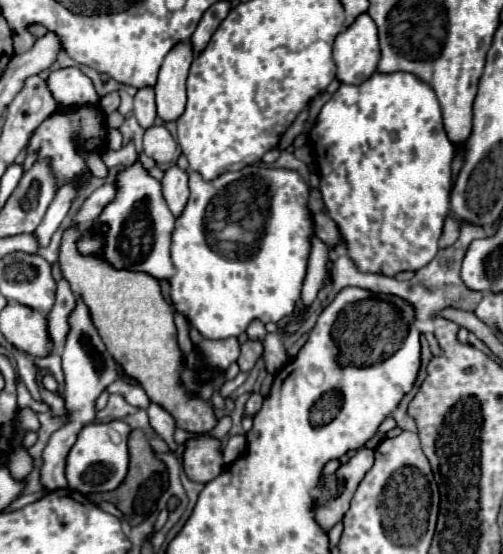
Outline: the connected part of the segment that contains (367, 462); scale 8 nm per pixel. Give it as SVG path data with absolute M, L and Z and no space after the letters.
M360 448L356 456L352 456L346 464L342 464L334 474L324 478L324 492L318 510L316 520L318 524L328 532L338 520L344 518L350 500L362 480L362 476L372 468L374 464L374 450Z

